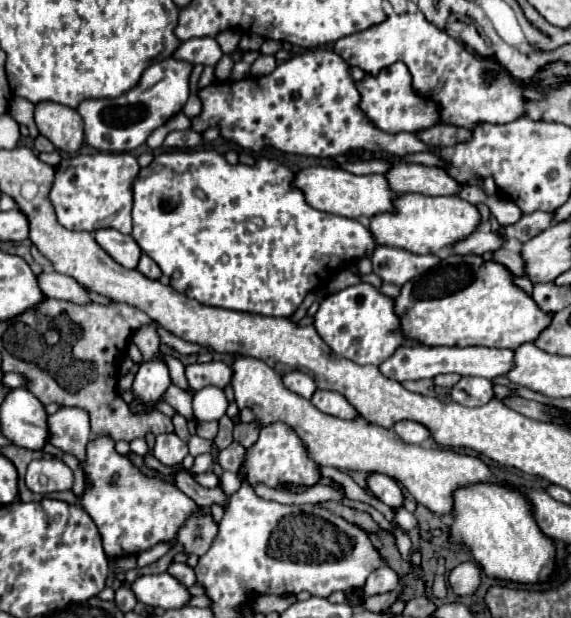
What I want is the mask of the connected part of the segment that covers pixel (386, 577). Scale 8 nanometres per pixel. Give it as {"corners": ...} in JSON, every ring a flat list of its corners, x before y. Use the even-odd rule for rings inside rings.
{"corners":[[383,564,381,568,373,570,363,586,363,592,365,596,375,596,375,594,385,594,385,592,391,592,395,590,399,584,399,576,387,566]]}

